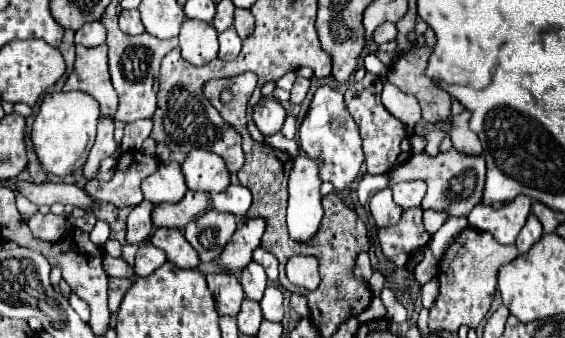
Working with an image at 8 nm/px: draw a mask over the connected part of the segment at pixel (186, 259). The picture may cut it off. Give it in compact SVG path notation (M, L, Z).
M157 228L151 236L151 244L165 250L167 260L173 262L177 268L195 268L199 264L197 252L177 228Z

